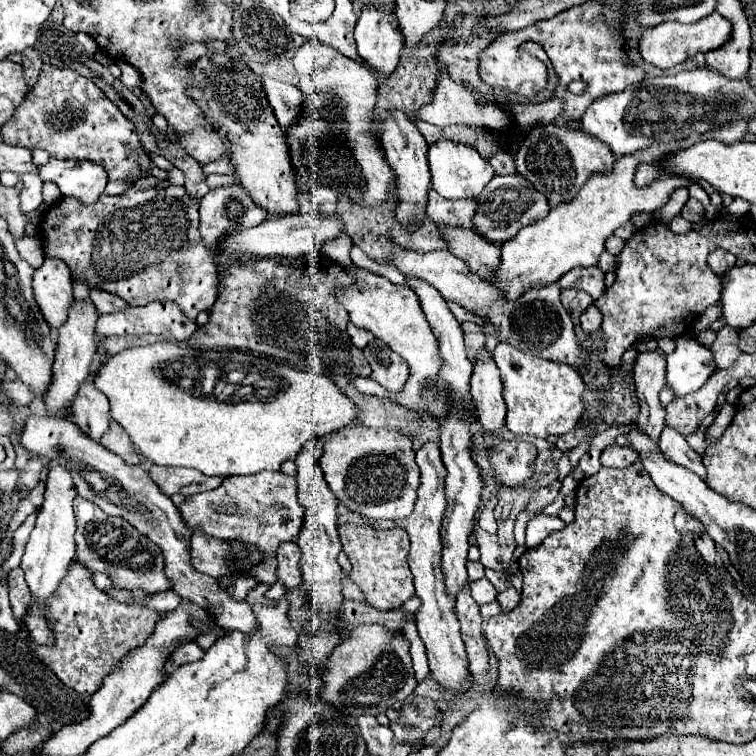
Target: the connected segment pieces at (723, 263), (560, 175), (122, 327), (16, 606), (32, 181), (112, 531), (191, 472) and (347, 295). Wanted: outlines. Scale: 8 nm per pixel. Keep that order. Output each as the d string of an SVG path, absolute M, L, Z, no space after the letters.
M715 249L711 255L709 255L709 267L717 273L717 275L723 275L729 267L735 265L735 255L725 251L725 249Z
M543 125L535 127L523 145L519 147L515 165L517 171L535 185L535 189L543 195L547 195L547 201L551 203L551 209L555 209L561 201L573 199L583 183L595 175L595 173L611 173L613 171L615 157L611 151L607 151L605 143L599 143L597 139L591 139L585 131L571 131L557 125Z
M149 303L147 307L129 307L127 311L121 313L111 313L111 315L99 315L97 325L95 325L95 337L111 337L111 335L161 335L163 339L175 339L175 341L187 341L189 335L197 329L195 321L189 321L175 303Z
M17 567L9 573L7 577L9 581L9 599L11 599L11 607L13 607L13 615L15 619L21 623L21 615L23 611L27 609L31 597L29 597L29 589L27 589L27 583L23 579L23 569Z
M23 174L23 189L20 192L20 206L24 213L36 212L42 202L41 179L34 174Z
M75 497L75 561L83 563L89 571L101 571L117 589L143 589L145 593L159 593L171 587L169 579L163 573L163 555L161 549L149 541L147 537L139 535L133 525L129 525L121 517L105 515L95 503Z
M151 465L149 475L159 487L159 491L163 491L163 495L203 493L203 491L219 487L219 483L223 481L223 477L207 477L195 469L159 467L159 465Z
M349 265L345 271L347 271L347 275L351 275L353 283L337 287L337 299L343 305L343 309L349 313L351 323L357 325L359 329L365 329L365 331L373 333L375 337L379 337L385 345L389 345L395 353L399 353L409 363L409 369L411 369L411 375L409 375L403 391L397 395L391 395L370 377L355 377L352 385L359 392L378 397L391 397L407 409L421 411L421 413L433 413L443 419L445 411L447 411L447 407L445 407L447 397L445 397L445 391L439 391L435 385L435 373L441 367L439 343L437 343L435 335L431 333L431 327L419 307L419 297L407 285L395 285L385 277L369 273L367 269Z

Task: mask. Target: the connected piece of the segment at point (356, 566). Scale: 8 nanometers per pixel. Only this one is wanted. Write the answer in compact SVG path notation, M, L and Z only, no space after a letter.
M345 523L339 527L339 537L343 551L347 553L353 569L349 573L351 581L363 591L365 601L381 611L389 609L399 609L405 601L415 597L413 589L413 575L407 563L407 551L409 551L409 539L407 531L401 527L387 529L387 531L377 531L371 527L363 525L353 525Z

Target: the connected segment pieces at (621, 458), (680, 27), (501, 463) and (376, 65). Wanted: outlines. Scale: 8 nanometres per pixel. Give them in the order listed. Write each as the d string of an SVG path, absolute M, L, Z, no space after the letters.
M611 445L605 447L601 453L601 465L603 467L615 467L615 469L625 469L631 467L637 461L637 453L631 447L619 447L619 445Z
M711 13L709 17L699 19L697 23L691 23L691 25L669 21L669 23L661 23L651 29L645 29L639 39L637 51L645 63L659 67L659 69L673 69L673 67L685 63L687 59L695 57L697 53L707 53L707 51L721 47L723 43L727 43L729 35L731 35L731 23L725 17L721 17L719 13Z
M505 441L491 453L491 467L503 485L519 485L533 475L537 447L525 441Z
M363 9L355 27L357 51L381 83L397 69L403 47L403 37L391 21L393 19L385 11Z

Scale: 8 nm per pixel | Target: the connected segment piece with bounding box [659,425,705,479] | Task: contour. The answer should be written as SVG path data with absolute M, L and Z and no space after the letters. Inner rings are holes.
M663 427L661 435L659 435L659 447L661 451L667 455L669 461L683 465L691 471L695 471L701 479L705 479L705 467L701 463L701 455L695 453L689 443L685 441L685 435L681 435L679 431L675 431L673 427Z

